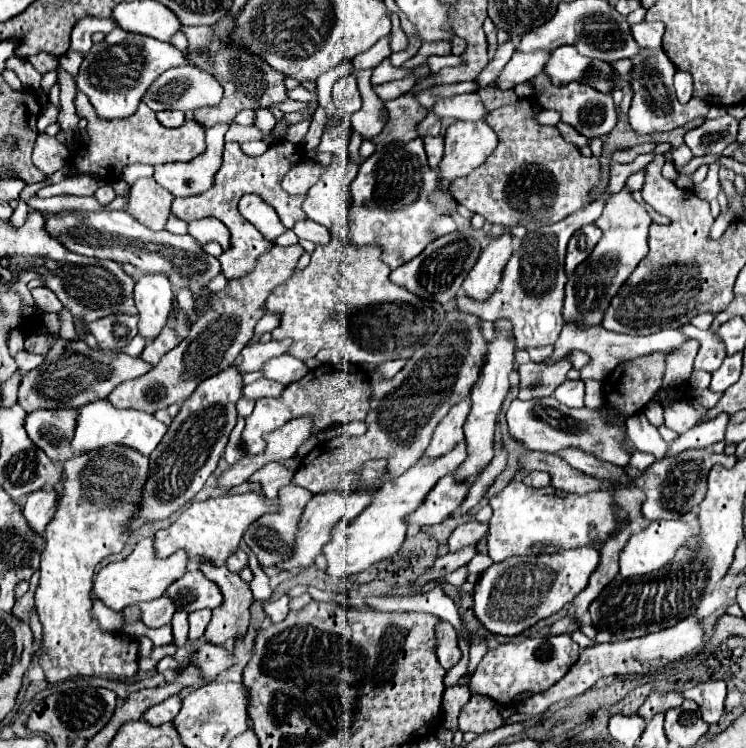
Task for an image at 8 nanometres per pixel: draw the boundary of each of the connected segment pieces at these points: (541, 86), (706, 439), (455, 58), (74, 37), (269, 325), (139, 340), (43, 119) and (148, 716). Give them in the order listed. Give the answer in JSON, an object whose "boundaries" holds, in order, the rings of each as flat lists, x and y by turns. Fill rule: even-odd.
{"boundaries":[[[545,74,535,76,535,80,531,80,531,86,535,90,533,96,529,96,531,102,537,102,541,108,547,108,547,110,557,110,565,124,571,124,579,134,587,138,607,136,617,126,617,112,613,106,613,98,597,92,591,86,583,86,579,82,571,82,567,86,545,84]],[[719,414,715,420,695,424,693,428,689,428,685,434,679,434,671,442,665,456,677,456,677,454,681,454,681,452,685,452,689,448,709,448,711,444,723,440,727,420,729,420,729,416]],[[453,54,447,56,431,55,427,60,427,64,431,72,437,73,439,70,445,67,461,65,462,60,460,56]],[[85,18,81,20,81,24,75,24,73,34,71,34,71,52,79,52,79,54,87,54,91,48,91,36,95,32,111,32,115,28,115,20,111,18]],[[267,314,267,316,263,316,263,318,257,322,257,326,255,326,255,334,253,334,253,338,249,340,249,344,255,344,255,340,259,340,265,332,271,332,277,324,279,324,279,318,277,318,275,314]],[[136,335,133,340,121,349,113,350,113,352,125,352,131,356,139,356,146,345,146,339,140,335]],[[48,103,43,111,41,112,38,121,37,121,37,129,40,133,44,132,44,130,57,122,58,118,58,110,51,103]],[[171,696,171,698,163,700,161,704,151,706,151,708,143,714,143,718,145,718,147,722,151,722,151,724,165,724,165,722,171,722,171,720,179,714,181,706,183,706,183,698,181,698,181,696]]]}

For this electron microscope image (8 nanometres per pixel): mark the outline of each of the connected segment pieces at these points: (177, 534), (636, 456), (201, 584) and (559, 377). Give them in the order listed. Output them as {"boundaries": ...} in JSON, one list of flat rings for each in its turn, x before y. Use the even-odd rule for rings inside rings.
{"boundaries":[[[245,492,237,496,227,494,209,498,205,502,193,502,169,528,163,528,155,534,157,556,165,558,183,548,187,550,191,560,203,558,215,562,217,566,223,566,227,562,227,556,231,556,231,552,237,552,239,542,243,540,243,532,267,512,279,512,279,504,277,500,269,500,261,492]],[[633,452,633,456,631,456,631,460,629,460,629,466,635,466,635,468,639,468,639,470,645,470,649,464,653,464,655,462,655,456,653,454,645,454,645,452]],[[191,570,183,578,175,580,167,588,167,596,173,600,177,610,185,610,187,614,201,608,217,608,223,600,221,590,203,576,201,570]],[[559,360,553,366,547,364,529,364,519,366,519,400,533,400,551,396,557,386,567,380,567,372,571,370,569,360]]]}

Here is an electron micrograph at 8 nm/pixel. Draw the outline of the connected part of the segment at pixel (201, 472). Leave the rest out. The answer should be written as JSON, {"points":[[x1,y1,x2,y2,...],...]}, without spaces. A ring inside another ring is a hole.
{"points":[[235,364,211,380,203,380,199,388,183,402,179,414,173,418,167,436,151,452,151,472,143,488,139,522,163,520,185,506,215,472,217,462,229,442,229,434,237,424,235,404,243,394,243,374,235,372]]}

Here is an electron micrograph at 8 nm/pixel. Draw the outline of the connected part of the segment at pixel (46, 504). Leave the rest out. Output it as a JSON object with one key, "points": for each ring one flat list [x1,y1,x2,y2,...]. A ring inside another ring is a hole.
{"points":[[31,492,31,496,27,496,25,506,23,506,23,516,29,524,29,528,33,532,43,534,47,522,51,520,53,512,55,512,55,502,57,502,57,492]]}

